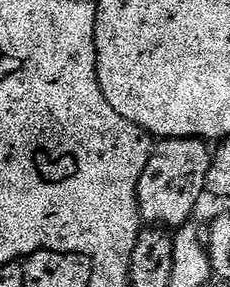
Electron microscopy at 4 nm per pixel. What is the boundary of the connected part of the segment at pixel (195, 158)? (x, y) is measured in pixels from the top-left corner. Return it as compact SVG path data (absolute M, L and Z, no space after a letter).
M167 137L153 146L148 167L138 184L138 216L147 226L177 230L194 215L201 197L205 196L208 170L213 152L199 138Z

